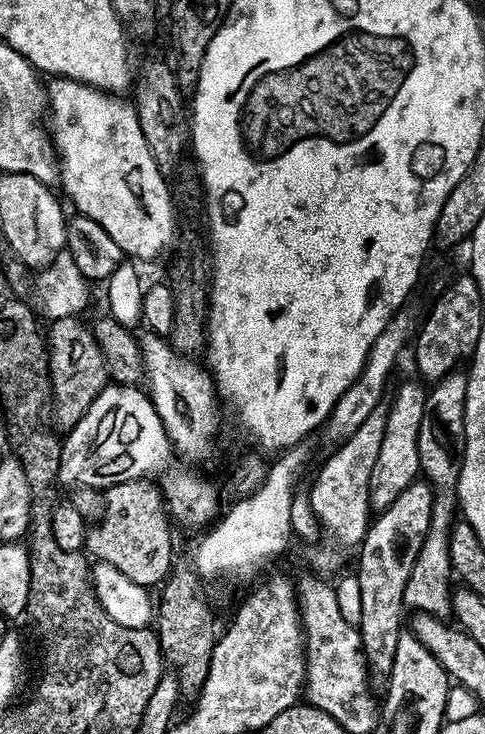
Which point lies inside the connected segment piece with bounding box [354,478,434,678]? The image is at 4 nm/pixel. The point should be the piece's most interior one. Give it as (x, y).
(387, 554)

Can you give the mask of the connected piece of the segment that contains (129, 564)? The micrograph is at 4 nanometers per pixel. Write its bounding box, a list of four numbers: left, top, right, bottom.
[86,478,174,590]

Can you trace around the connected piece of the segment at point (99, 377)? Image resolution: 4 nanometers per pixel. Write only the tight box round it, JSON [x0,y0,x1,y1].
[46,316,108,434]

